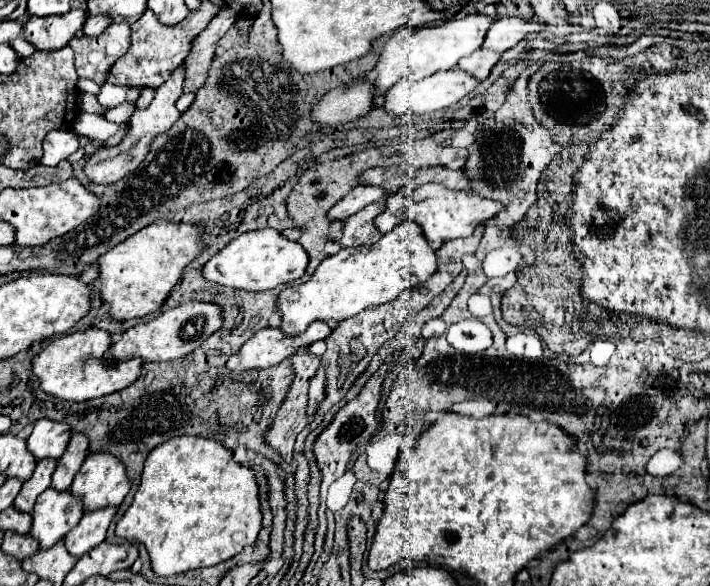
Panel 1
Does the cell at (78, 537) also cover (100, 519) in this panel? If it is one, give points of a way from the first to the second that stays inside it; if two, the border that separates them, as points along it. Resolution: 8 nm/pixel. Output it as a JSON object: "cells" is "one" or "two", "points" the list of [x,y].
{"cells":"one","points":[[76,535]]}

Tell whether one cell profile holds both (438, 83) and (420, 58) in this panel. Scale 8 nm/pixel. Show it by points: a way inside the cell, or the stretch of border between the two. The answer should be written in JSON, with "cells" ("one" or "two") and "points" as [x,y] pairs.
{"cells":"two","points":[[391,88],[399,80],[405,78],[413,79],[414,81],[422,80],[440,71],[458,67]]}

